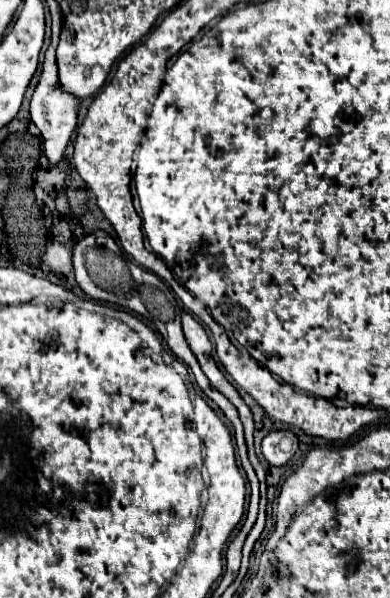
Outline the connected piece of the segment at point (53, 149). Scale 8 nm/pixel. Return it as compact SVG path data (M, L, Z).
M48 53L44 55L42 63L42 75L40 81L34 89L34 95L30 99L30 119L32 123L40 129L42 135L42 145L44 145L44 155L48 157L50 165L56 165L64 159L66 147L70 143L70 137L76 129L76 113L78 113L78 99L72 99L72 95L66 95L64 91L58 89L58 75L52 73L52 57Z

